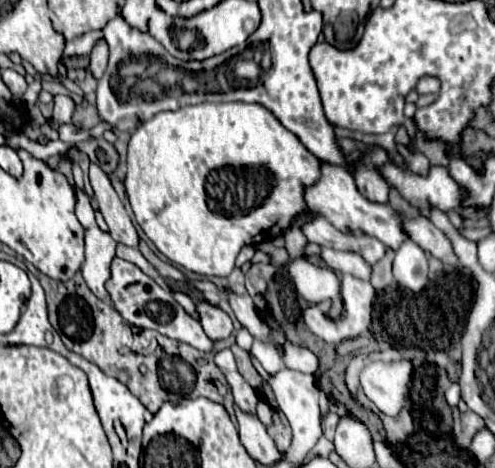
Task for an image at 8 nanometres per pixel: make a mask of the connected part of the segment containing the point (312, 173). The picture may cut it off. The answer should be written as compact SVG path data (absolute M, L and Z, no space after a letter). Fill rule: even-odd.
M242 101L200 103L200 105L182 107L178 111L162 111L158 115L154 115L152 119L148 119L146 123L142 123L132 133L130 143L128 143L128 171L126 171L124 187L126 187L126 195L130 199L136 223L142 227L146 237L156 245L156 249L162 255L166 255L172 263L176 263L188 271L194 271L198 275L228 277L234 271L234 261L242 247L258 245L270 237L284 233L298 215L306 213L306 203L302 203L302 187L310 187L310 183L318 183L318 163L320 163L320 159L316 155L310 155L310 151L306 151L306 147L302 147L302 143L298 143L298 137L290 135L290 131L286 131L286 127L282 127L282 123L278 123L278 119L274 119L274 113L266 111L266 107L262 107L260 103L242 103Z

